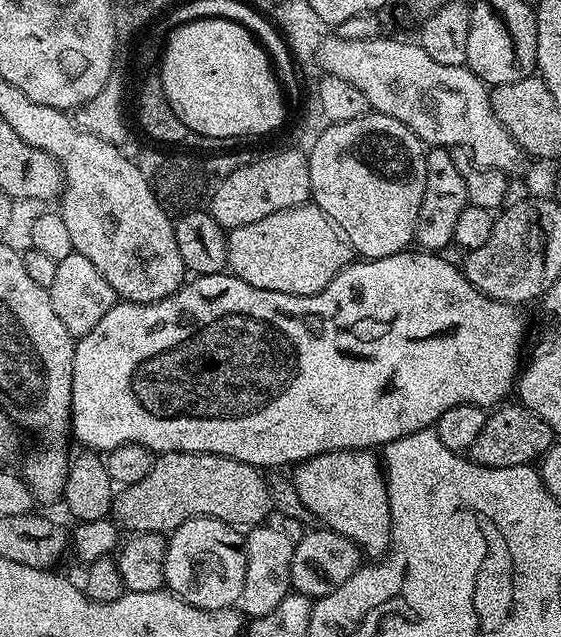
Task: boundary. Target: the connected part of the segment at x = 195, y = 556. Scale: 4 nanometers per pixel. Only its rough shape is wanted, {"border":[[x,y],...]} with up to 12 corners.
{"border":[[208,516],[166,542],[166,591],[210,612],[245,586],[245,536]]}

